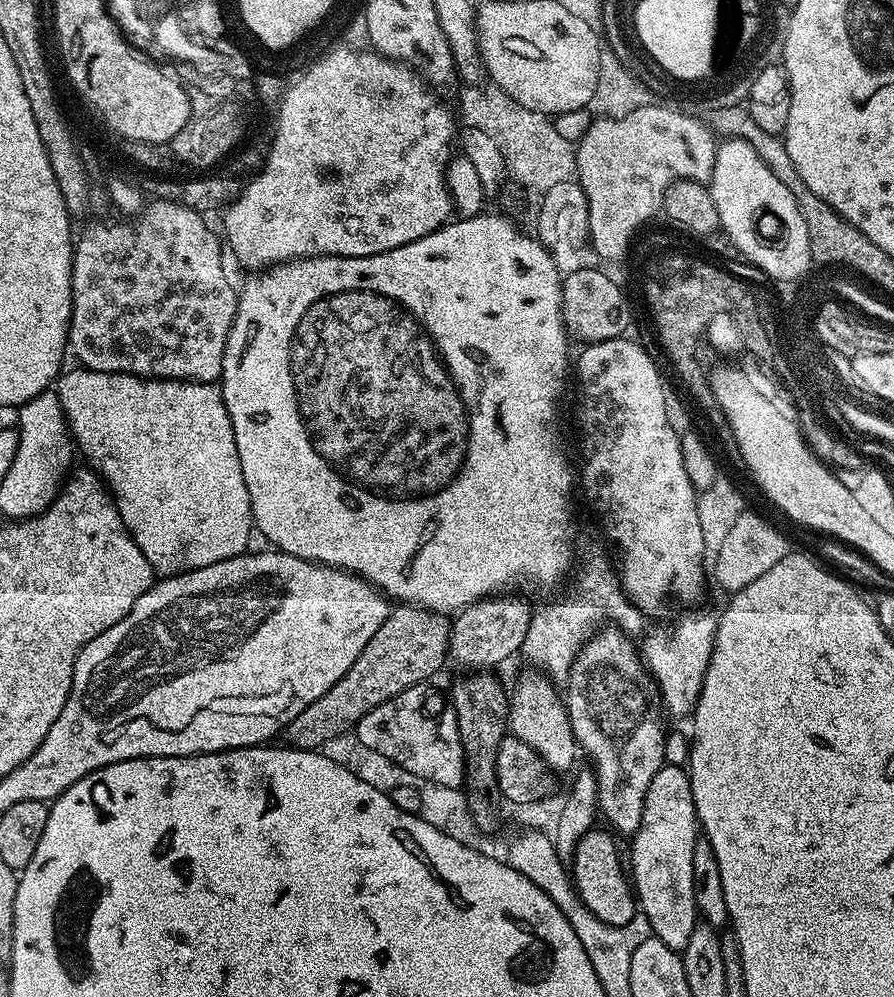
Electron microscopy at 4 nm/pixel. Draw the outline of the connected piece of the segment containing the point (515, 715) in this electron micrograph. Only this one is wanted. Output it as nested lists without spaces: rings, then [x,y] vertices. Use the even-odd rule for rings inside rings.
[[[535,675],[522,677],[517,682],[516,689],[511,689],[507,727],[511,735],[526,742],[530,750],[538,753],[553,773],[571,773],[572,763],[575,762],[576,756],[578,757],[578,745],[574,730],[570,726],[568,705],[565,697],[556,693],[557,685],[547,675]]]

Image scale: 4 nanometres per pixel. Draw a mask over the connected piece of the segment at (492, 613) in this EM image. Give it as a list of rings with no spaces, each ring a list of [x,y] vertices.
[[[497,594],[455,613],[448,633],[448,660],[469,673],[496,670],[503,660],[519,653],[524,647],[526,630],[530,630],[533,609],[516,594]]]

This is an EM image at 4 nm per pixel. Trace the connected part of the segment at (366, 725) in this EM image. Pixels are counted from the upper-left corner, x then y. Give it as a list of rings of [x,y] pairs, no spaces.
[[[425,682],[415,684],[392,700],[382,702],[382,706],[374,706],[370,714],[366,714],[356,723],[354,733],[365,746],[370,746],[378,754],[397,763],[404,770],[416,776],[417,781],[429,780],[440,788],[456,790],[464,783],[464,752],[460,741],[458,718],[455,716],[455,707],[447,695],[444,696],[435,688],[435,683]]]

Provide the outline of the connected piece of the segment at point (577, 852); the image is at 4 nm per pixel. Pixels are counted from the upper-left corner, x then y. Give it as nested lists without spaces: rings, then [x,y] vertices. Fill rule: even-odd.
[[[593,827],[578,842],[570,861],[570,876],[580,900],[590,910],[590,914],[594,914],[594,918],[610,926],[627,928],[633,923],[632,919],[638,916],[638,901],[626,875],[625,865],[624,868],[620,865],[620,852],[616,849],[615,840],[617,837],[611,831],[601,828]]]

